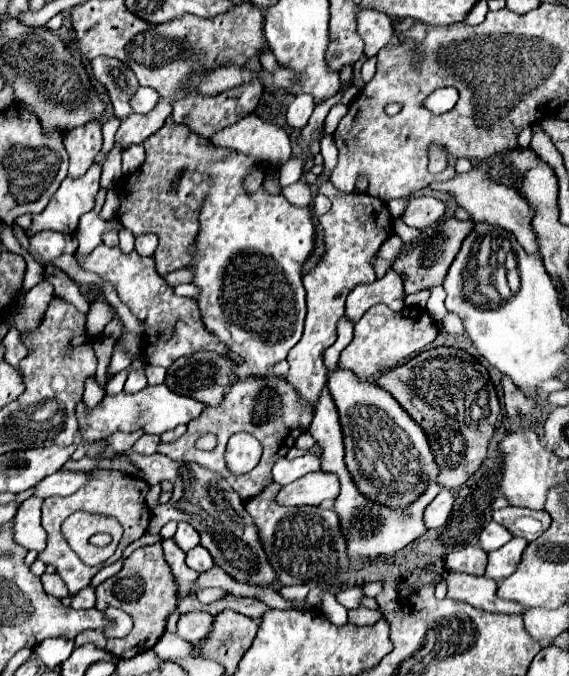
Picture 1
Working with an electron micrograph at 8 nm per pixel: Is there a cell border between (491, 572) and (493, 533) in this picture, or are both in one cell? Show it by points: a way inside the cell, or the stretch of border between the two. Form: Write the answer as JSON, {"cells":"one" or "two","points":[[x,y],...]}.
{"cells":"two","points":[[488,553],[493,552],[494,550],[498,550],[498,548],[501,548],[502,546],[505,546],[506,542],[510,542],[510,540],[513,537]]}

